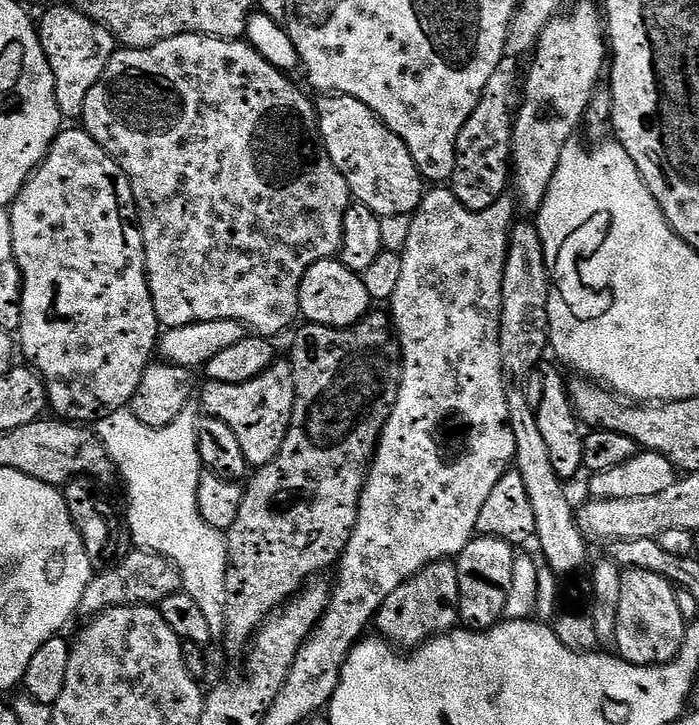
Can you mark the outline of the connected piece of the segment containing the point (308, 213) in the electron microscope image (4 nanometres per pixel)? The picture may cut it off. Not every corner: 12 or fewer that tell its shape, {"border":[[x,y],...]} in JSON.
{"border":[[243,39],[117,51],[82,127],[165,329],[275,338],[348,183]]}

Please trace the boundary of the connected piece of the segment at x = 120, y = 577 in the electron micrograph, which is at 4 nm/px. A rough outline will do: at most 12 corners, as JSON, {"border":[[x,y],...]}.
{"border":[[132,550],[93,575],[84,618],[131,604],[159,605],[181,591],[175,564]]}

